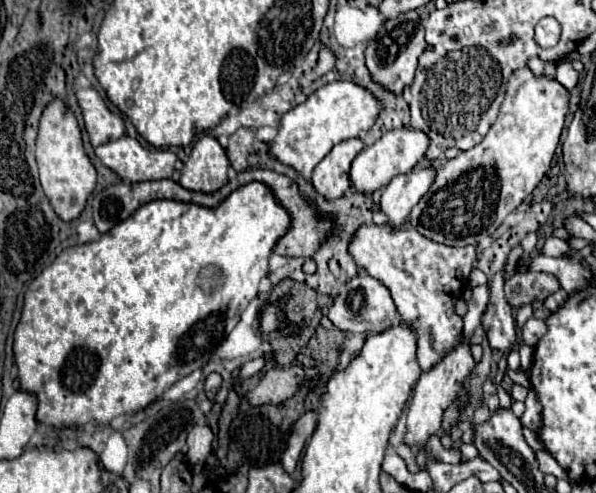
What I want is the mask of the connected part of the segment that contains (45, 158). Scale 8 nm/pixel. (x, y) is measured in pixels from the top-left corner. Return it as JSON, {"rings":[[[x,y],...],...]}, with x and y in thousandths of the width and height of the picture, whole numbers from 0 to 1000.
{"rings":[[[89,199],[82,207],[82,215],[72,223],[72,235],[65,243],[65,276],[62,276],[59,316],[62,316],[69,377],[72,377],[76,398],[82,402],[89,426],[109,450],[126,446],[139,430],[143,410],[159,381],[163,349],[156,341],[149,316],[143,312],[129,239],[102,199]]]}

